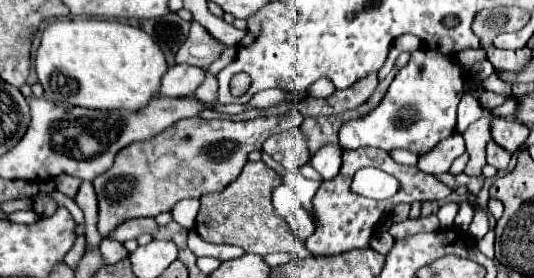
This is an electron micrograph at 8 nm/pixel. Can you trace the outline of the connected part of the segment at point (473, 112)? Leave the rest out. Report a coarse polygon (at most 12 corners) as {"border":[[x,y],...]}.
{"border":[[472,94],[458,104],[458,126],[462,134],[478,118],[496,118],[482,108]]}

